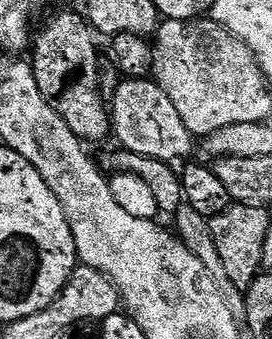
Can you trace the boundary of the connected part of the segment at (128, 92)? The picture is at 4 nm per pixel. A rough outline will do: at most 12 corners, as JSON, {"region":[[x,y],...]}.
{"region":[[152,79],[121,80],[112,132],[135,157],[169,163],[194,134]]}

